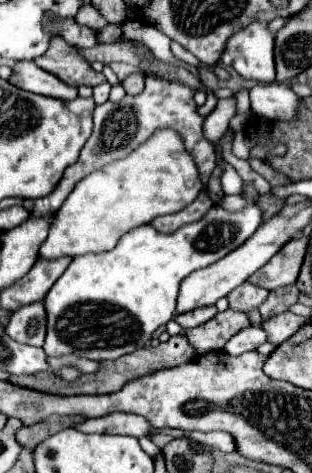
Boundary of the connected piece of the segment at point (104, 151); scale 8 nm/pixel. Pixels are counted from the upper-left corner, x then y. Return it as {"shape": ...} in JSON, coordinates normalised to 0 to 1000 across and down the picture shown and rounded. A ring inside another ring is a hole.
{"shape":[[[468,161],[468,182],[449,199],[436,203],[397,203],[385,216],[340,216],[327,224],[308,224],[301,233],[301,279],[282,292],[282,300],[269,304],[256,334],[244,347],[231,347],[212,368],[202,370],[192,389],[179,393],[179,402],[141,419],[115,419],[109,423],[109,444],[103,457],[147,457],[147,452],[173,452],[186,444],[186,436],[199,436],[199,427],[218,419],[218,410],[231,406],[231,397],[282,368],[321,359],[327,351],[385,338],[397,330],[410,330],[436,309],[449,309],[468,292],[487,288],[494,275],[506,271],[558,271],[564,279],[577,279],[596,296],[596,317],[622,330],[641,372],[654,385],[667,385],[667,372],[686,359],[686,313],[679,304],[654,292],[647,283],[647,262],[654,249],[628,237],[628,216],[622,216],[622,190],[596,178],[583,178],[577,169],[532,169],[532,165],[494,165],[494,161]]]}

